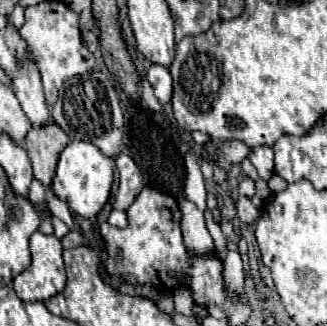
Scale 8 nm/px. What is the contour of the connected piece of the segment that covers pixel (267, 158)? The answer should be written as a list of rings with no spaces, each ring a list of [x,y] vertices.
[[[261,145],[257,149],[251,149],[249,161],[253,163],[253,167],[257,169],[261,179],[267,181],[273,175],[273,151],[271,151],[271,147]]]

